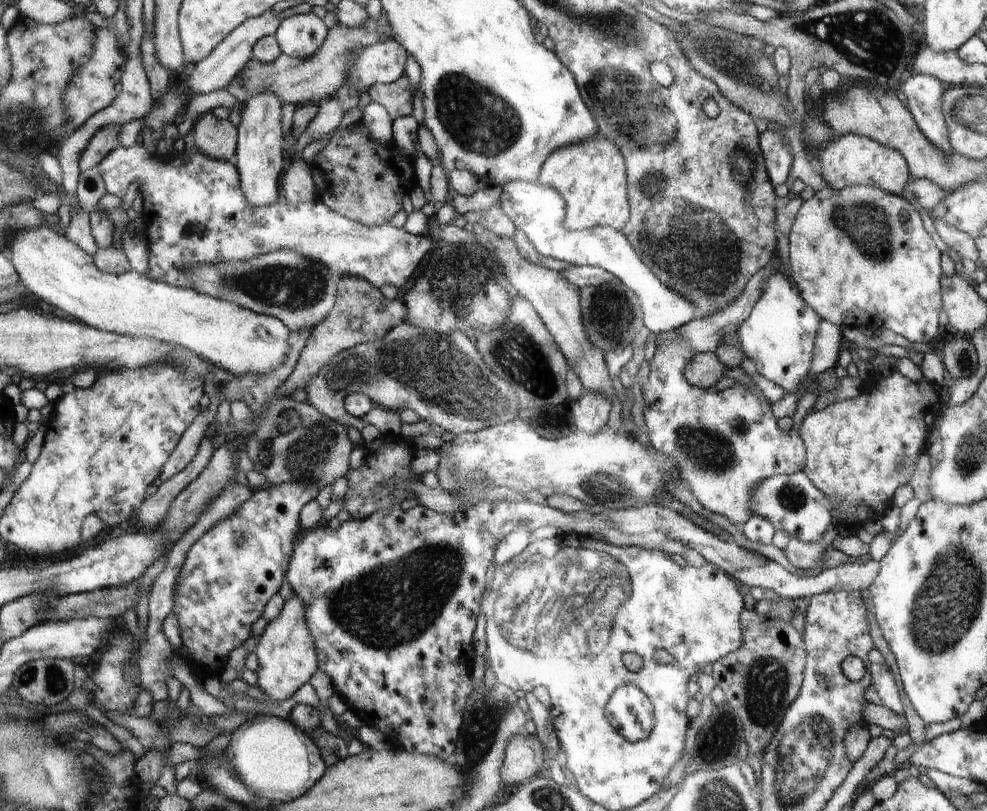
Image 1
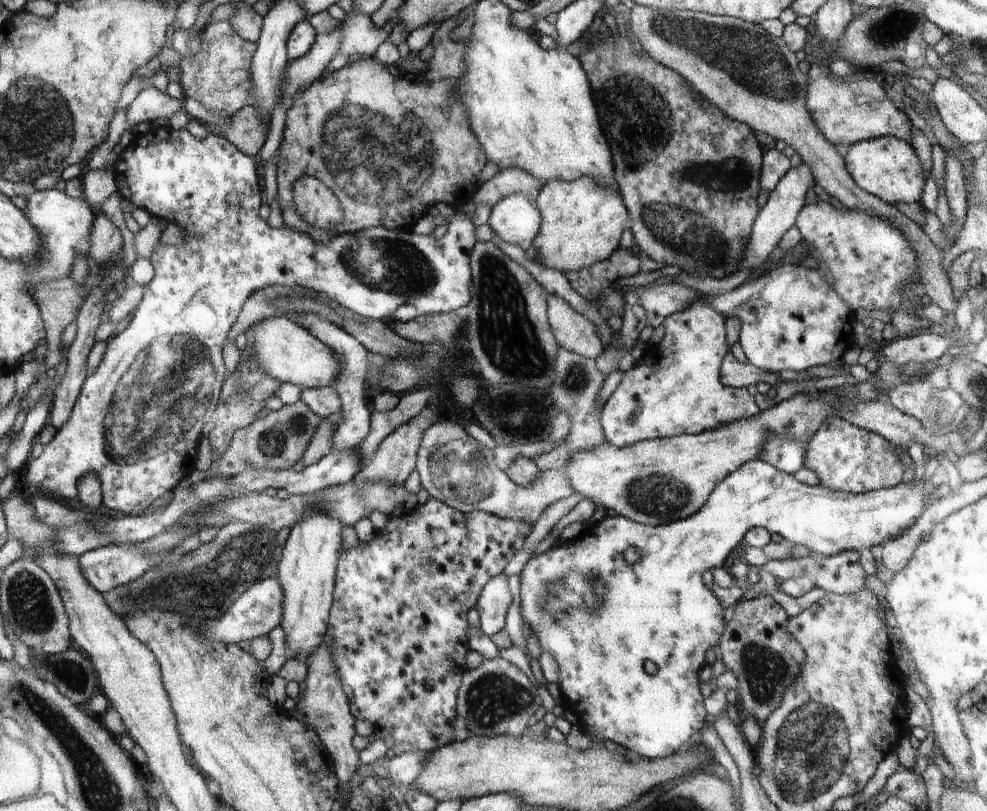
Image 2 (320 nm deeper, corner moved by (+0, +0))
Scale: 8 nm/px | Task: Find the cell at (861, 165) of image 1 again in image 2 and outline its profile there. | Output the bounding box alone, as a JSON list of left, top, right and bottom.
[845,137,924,205]

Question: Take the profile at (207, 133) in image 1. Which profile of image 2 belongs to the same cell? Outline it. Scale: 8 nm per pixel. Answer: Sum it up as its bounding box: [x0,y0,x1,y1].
[218,105,270,156]

